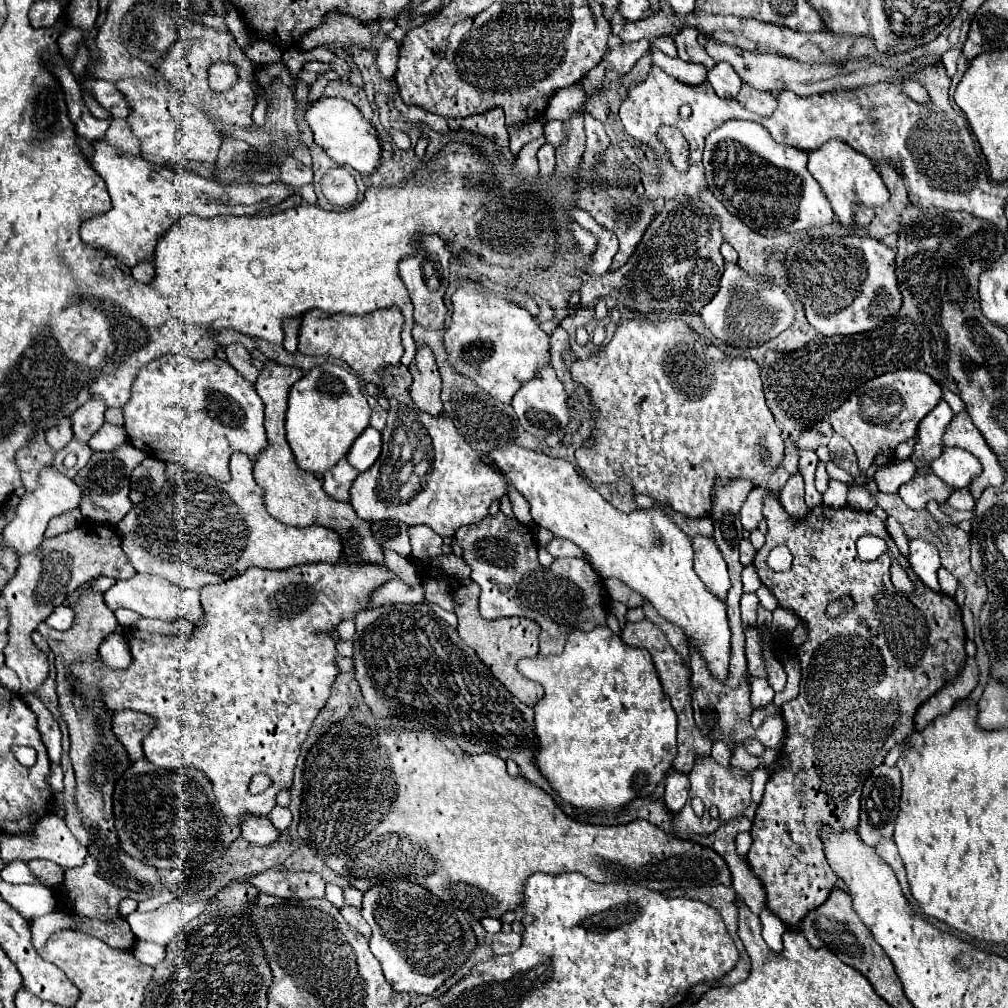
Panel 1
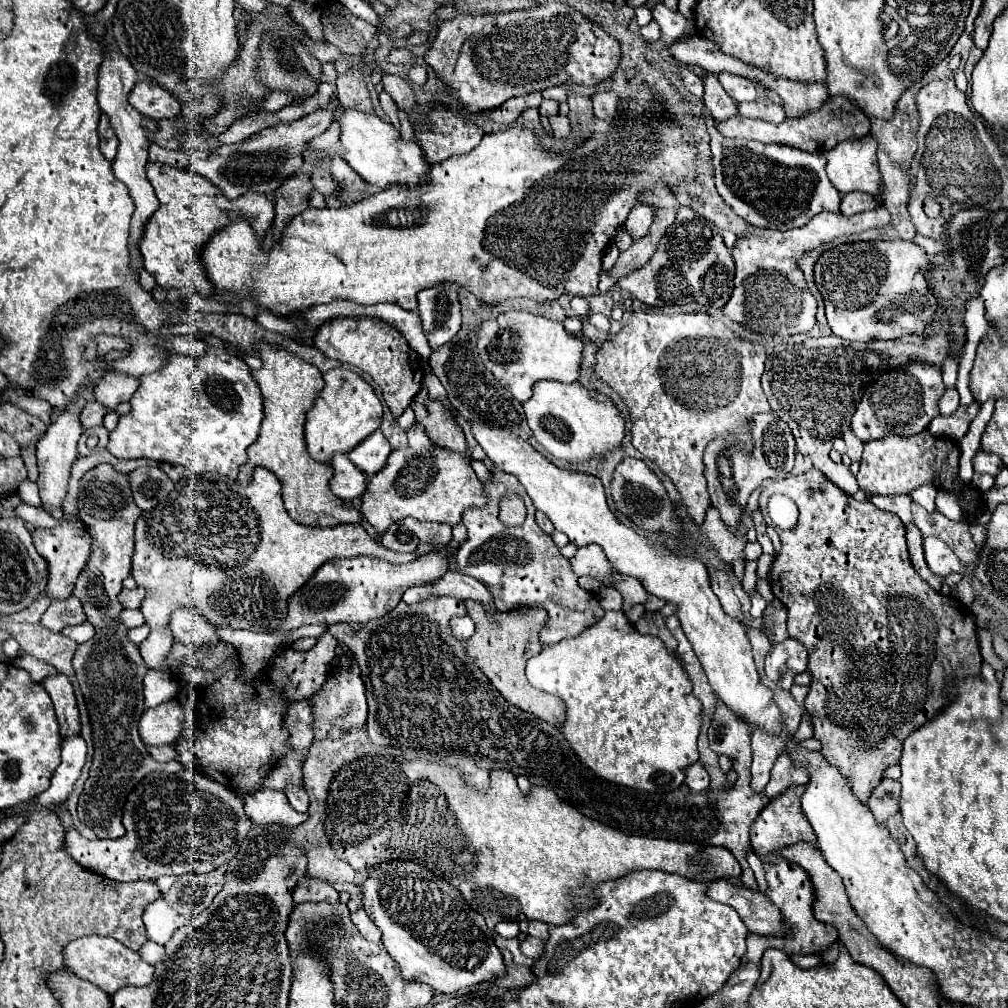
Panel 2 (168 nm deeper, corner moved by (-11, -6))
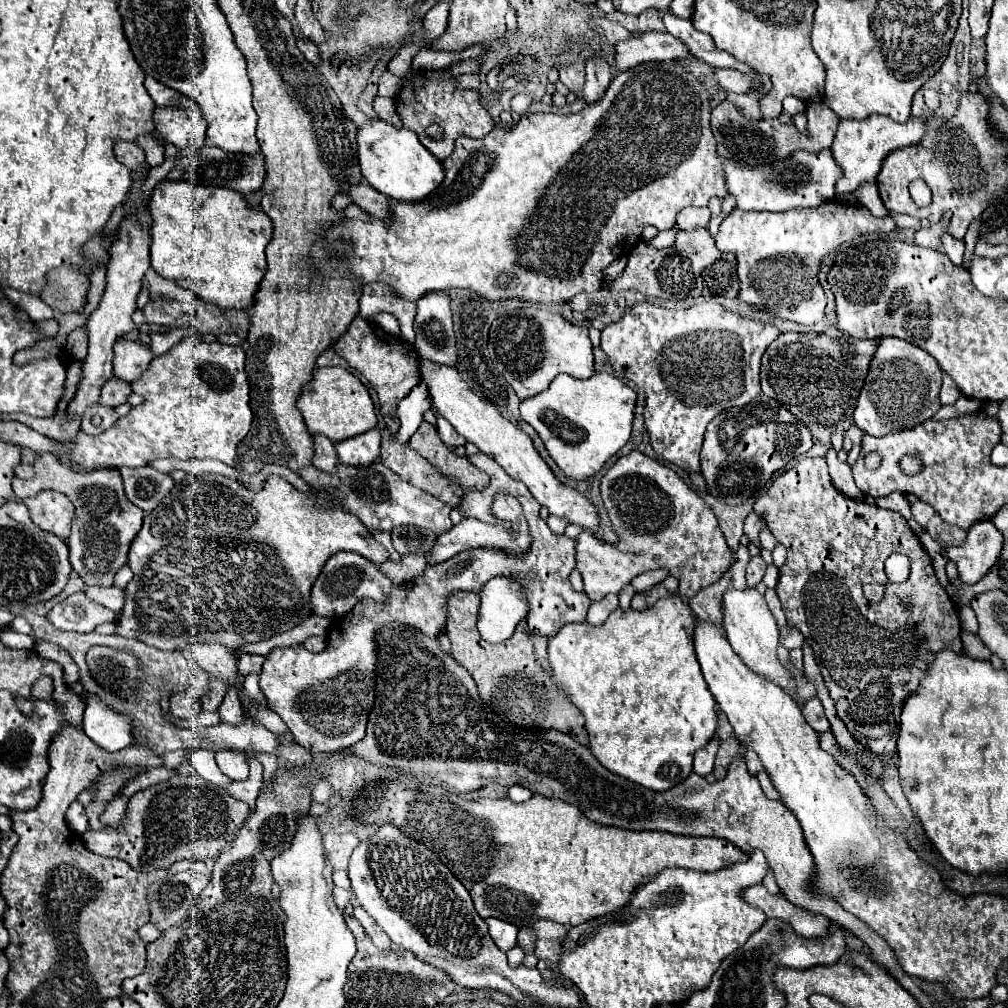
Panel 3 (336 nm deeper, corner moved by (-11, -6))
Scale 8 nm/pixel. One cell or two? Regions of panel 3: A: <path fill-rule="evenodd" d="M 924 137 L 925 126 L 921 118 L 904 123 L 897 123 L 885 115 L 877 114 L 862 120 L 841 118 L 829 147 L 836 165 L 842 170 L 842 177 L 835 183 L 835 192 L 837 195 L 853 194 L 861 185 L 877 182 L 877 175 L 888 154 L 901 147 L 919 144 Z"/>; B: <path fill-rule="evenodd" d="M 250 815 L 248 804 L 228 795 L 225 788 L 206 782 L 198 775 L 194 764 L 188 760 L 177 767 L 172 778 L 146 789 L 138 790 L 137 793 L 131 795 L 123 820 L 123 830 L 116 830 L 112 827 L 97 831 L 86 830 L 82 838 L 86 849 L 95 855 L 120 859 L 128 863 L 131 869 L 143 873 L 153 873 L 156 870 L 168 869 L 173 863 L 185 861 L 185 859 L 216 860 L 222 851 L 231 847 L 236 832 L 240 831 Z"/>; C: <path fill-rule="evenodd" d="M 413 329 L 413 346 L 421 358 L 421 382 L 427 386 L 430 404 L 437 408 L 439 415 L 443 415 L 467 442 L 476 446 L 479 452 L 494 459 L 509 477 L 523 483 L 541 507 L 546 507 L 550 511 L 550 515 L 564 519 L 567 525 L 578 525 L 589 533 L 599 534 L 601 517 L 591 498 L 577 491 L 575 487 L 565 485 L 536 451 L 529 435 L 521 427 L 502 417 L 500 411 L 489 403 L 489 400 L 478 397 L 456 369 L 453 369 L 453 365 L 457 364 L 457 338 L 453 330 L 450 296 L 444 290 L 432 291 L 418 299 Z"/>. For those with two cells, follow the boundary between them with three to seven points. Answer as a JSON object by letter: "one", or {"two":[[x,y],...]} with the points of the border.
{"A":"one","B":"one","C":{"two":[[421,358],[437,362],[452,366]]}}

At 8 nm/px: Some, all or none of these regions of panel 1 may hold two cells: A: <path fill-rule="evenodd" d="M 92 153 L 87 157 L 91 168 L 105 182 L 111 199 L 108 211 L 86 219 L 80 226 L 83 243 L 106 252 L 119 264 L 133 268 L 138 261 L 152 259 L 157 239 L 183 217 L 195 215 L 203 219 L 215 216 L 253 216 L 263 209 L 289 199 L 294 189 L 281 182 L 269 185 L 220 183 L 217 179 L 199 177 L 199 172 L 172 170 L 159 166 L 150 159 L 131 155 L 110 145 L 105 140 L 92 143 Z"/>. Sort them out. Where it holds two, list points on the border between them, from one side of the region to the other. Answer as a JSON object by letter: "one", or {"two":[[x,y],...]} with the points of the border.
{"A":"one"}

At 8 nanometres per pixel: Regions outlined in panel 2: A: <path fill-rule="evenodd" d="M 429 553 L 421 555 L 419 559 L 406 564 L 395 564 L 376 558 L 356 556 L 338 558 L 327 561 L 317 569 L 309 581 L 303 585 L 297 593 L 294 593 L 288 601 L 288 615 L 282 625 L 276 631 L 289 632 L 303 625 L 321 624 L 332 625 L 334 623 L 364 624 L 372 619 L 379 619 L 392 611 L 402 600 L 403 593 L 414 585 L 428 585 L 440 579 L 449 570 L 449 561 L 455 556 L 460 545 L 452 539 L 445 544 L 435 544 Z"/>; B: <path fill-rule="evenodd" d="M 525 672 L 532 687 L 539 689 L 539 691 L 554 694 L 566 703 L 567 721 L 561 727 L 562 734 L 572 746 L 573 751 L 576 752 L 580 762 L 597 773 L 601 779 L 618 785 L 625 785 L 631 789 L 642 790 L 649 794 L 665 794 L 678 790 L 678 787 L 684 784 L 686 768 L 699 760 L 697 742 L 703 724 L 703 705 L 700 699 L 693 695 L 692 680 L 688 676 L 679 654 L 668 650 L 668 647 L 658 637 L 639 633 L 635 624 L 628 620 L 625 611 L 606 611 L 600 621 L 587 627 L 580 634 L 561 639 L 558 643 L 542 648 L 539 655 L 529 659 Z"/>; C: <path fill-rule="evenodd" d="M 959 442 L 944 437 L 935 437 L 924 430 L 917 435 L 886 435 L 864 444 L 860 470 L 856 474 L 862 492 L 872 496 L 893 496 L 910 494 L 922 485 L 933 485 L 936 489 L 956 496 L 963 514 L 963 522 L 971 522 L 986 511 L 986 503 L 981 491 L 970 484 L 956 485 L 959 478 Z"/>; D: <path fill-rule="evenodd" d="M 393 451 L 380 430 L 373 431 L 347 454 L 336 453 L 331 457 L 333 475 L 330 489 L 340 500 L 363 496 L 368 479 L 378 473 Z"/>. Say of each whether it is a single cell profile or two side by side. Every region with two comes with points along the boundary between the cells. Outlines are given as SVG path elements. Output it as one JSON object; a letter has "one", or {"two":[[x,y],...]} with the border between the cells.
{"A":"one","B":"one","C":"one","D":{"two":[[347,454],[357,466],[368,477]]}}

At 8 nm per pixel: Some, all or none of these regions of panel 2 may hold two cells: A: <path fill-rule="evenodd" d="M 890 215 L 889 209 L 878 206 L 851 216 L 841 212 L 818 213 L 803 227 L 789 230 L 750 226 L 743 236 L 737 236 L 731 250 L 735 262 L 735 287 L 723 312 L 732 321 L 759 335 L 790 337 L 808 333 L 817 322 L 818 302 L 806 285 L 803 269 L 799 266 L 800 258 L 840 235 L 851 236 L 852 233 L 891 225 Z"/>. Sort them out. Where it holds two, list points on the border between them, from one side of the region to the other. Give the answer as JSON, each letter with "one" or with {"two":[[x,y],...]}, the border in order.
{"A":"one"}

